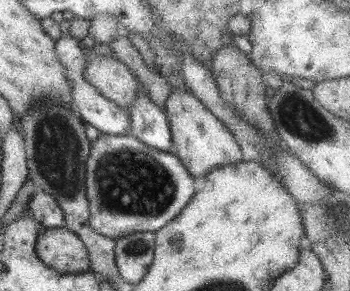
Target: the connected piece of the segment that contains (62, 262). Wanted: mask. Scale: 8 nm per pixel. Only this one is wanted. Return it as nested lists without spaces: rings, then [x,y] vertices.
[[[65,227],[41,229],[34,248],[37,258],[59,273],[83,273],[90,269],[85,246]]]

